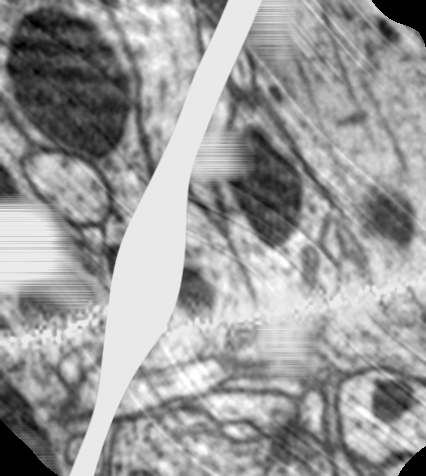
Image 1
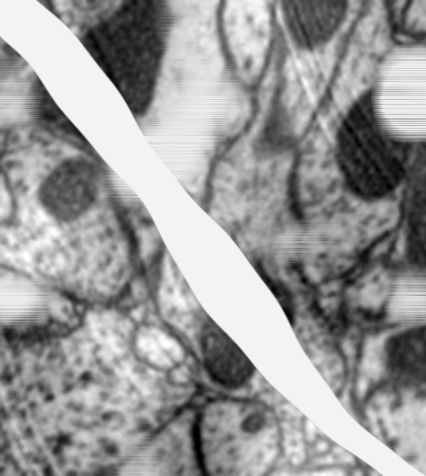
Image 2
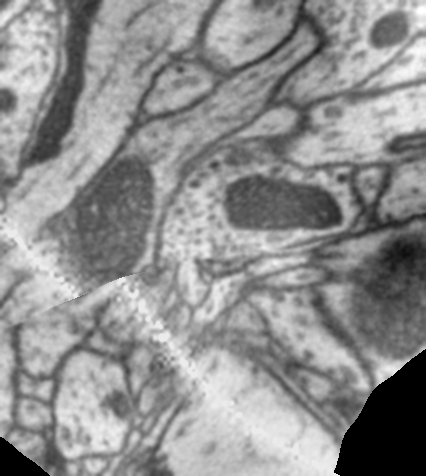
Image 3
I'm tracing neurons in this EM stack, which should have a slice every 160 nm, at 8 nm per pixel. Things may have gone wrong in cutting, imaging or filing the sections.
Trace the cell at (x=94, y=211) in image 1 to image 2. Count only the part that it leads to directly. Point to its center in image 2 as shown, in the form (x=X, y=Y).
(x=250, y=24)

